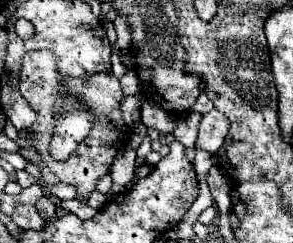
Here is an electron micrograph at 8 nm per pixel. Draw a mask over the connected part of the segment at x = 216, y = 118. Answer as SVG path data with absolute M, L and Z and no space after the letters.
M215 109L205 113L201 123L199 123L195 147L209 151L209 153L217 153L225 141L227 131L229 131L227 125L229 125L229 121L225 121L225 117L221 117L221 113L217 113Z

